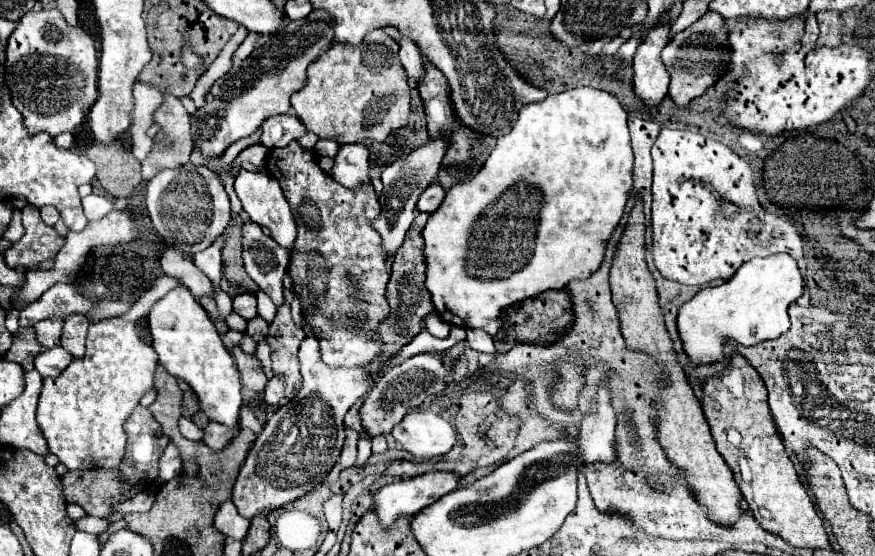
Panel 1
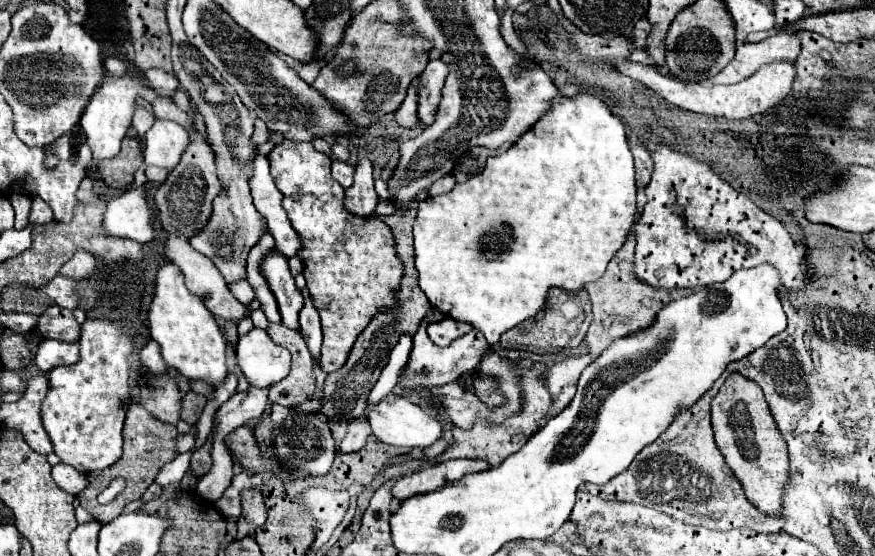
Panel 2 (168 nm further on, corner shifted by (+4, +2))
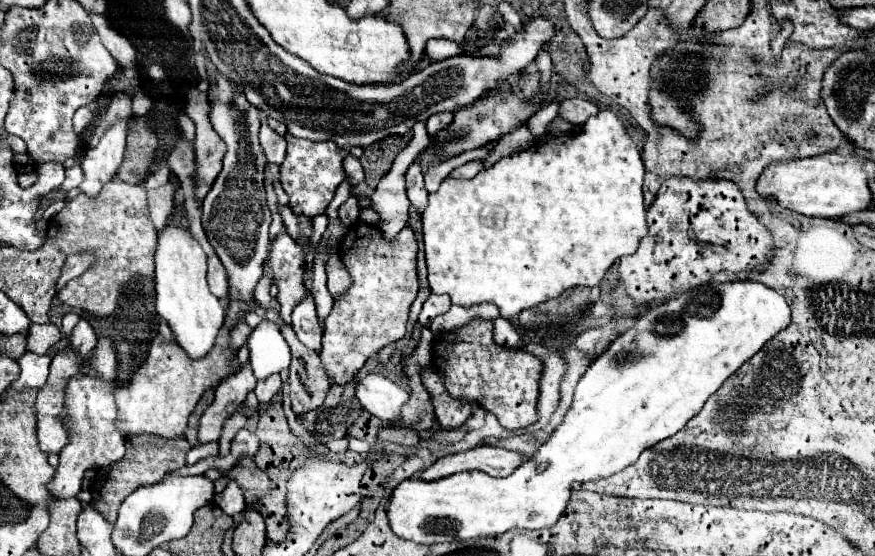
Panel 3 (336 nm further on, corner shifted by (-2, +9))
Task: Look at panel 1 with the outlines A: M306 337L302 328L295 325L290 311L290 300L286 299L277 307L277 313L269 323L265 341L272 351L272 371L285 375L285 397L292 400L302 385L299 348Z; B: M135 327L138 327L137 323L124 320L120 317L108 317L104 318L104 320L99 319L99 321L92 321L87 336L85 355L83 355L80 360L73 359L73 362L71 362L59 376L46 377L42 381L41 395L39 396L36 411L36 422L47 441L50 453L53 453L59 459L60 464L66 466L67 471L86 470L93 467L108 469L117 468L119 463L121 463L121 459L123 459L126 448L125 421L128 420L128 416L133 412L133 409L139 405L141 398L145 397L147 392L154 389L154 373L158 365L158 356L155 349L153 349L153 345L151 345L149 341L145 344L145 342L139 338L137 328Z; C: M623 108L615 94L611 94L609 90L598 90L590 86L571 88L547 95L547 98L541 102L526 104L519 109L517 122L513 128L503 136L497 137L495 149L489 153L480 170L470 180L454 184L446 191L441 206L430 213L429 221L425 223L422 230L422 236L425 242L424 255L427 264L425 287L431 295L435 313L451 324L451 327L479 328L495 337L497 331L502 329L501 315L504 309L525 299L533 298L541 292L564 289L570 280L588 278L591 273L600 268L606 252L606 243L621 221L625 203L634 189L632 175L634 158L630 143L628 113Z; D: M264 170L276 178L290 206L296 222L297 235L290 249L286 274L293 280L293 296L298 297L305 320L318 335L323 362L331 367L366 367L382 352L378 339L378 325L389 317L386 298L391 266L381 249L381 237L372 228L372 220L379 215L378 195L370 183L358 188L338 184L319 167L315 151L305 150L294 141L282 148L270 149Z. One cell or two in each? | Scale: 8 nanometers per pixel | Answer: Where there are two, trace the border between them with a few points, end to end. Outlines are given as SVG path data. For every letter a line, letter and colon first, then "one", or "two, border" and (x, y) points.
A: one
B: one
C: one
D: one

